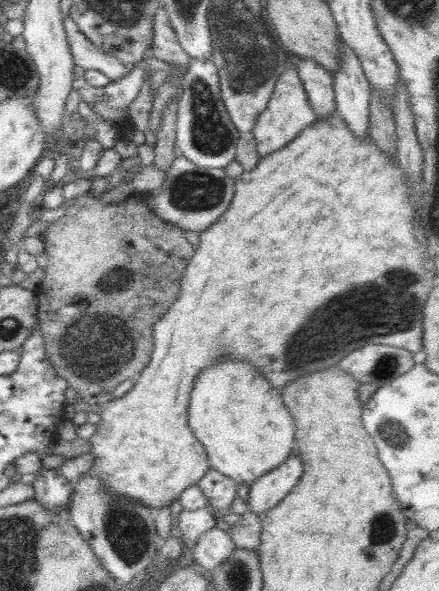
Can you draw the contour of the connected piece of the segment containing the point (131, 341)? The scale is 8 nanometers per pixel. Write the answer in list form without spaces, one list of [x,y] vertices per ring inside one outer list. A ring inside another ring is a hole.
[[[153,191],[137,193],[129,196],[125,201],[121,201],[117,205],[102,203],[97,198],[95,198],[95,201],[81,202],[75,198],[67,204],[68,207],[65,207],[65,215],[63,217],[58,221],[44,225],[45,237],[43,239],[46,242],[47,265],[44,267],[45,279],[35,289],[38,301],[38,325],[44,339],[43,347],[45,348],[48,361],[51,362],[51,367],[55,368],[56,374],[65,379],[69,387],[73,388],[85,403],[92,406],[103,406],[111,401],[114,389],[119,383],[138,377],[139,373],[147,367],[147,364],[150,362],[150,355],[153,352],[153,328],[155,327],[155,322],[166,313],[170,305],[179,297],[181,278],[185,273],[185,268],[191,256],[194,254],[193,246],[185,238],[184,230],[163,221],[149,211],[146,199],[151,194],[153,194]],[[69,275],[73,275],[75,281],[69,281]]]

